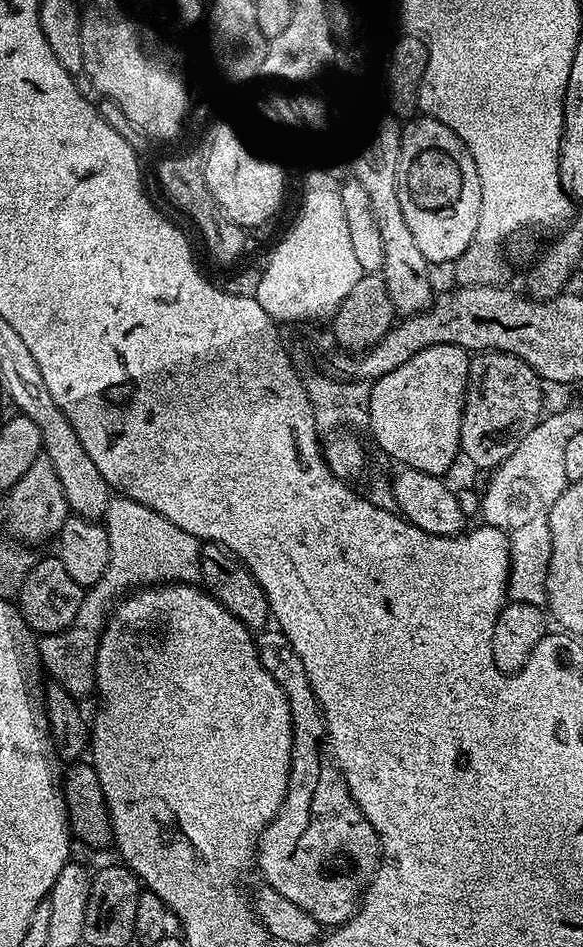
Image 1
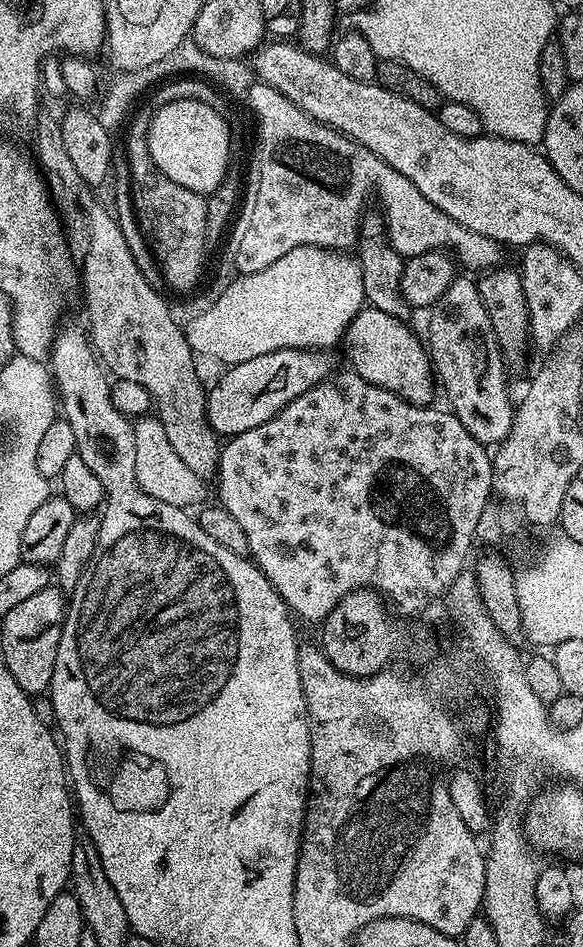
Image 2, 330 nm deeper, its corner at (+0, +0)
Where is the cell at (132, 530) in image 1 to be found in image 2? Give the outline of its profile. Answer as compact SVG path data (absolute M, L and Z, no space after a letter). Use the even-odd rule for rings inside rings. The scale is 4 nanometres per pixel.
M155 415L141 416L133 423L132 429L136 435L136 453L134 454L134 474L138 478L138 486L150 498L158 498L158 502L166 502L170 506L178 506L185 510L191 509L191 504L199 505L204 496L205 481L170 446L170 438L166 438L166 429Z

